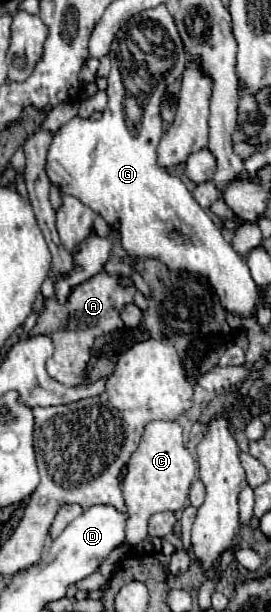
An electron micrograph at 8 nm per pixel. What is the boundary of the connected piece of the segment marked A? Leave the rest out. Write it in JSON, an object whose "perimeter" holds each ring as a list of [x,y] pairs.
{"perimeter":[[[102,271],[92,279],[88,279],[86,283],[78,285],[64,305],[60,305],[56,297],[44,301],[42,315],[32,331],[40,331],[54,341],[56,351],[46,363],[46,369],[52,379],[68,387],[74,387],[80,383],[82,379],[80,375],[84,373],[86,363],[90,361],[90,349],[94,345],[94,339],[100,335],[124,329],[124,321],[120,313],[124,305],[134,303],[134,293],[136,293],[134,283],[124,285],[120,275],[108,275],[106,271]]]}

